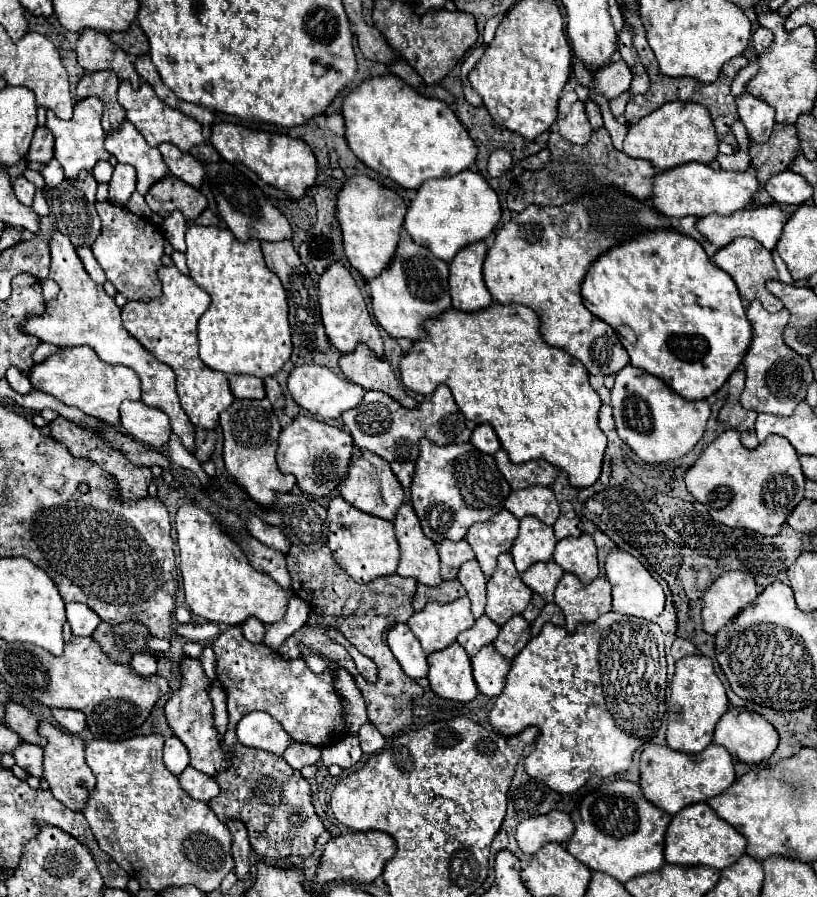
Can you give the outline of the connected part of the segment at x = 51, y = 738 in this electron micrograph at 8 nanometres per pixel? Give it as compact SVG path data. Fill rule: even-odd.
M49 721L39 723L39 733L47 739L47 745L43 749L43 777L49 783L49 791L65 807L73 811L83 811L87 795L95 787L95 777L91 775L91 769L85 763L85 743L77 735L71 735Z

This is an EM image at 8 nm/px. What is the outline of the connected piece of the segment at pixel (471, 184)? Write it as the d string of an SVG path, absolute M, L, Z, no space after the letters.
M465 169L453 177L425 181L407 209L405 229L415 243L431 249L435 257L451 261L465 245L483 241L495 229L499 219L501 207L497 193L479 173Z

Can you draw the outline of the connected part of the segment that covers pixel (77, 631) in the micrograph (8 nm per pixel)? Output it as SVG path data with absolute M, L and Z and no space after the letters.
M69 603L67 605L67 621L73 629L73 635L93 635L101 619L93 609L83 603Z

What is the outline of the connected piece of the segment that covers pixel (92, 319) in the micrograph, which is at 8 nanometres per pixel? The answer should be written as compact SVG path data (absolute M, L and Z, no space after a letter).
M59 231L53 233L49 239L49 251L51 251L51 271L49 279L53 279L59 285L59 295L47 303L43 315L31 315L21 325L21 331L27 335L37 337L39 341L69 347L69 345L89 345L97 357L109 365L125 365L133 369L141 379L141 401L161 409L169 415L173 433L177 433L183 441L183 445L193 451L195 445L195 427L191 425L189 417L179 405L179 397L175 391L175 373L169 365L159 363L121 323L121 309L115 305L113 297L109 297L103 289L103 285L93 283L93 279L87 275L75 247L71 241L61 235Z

